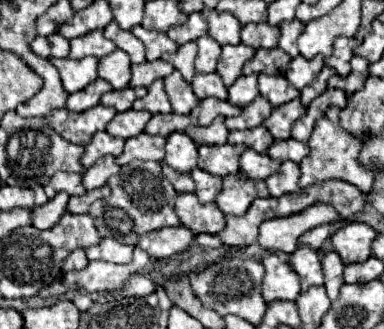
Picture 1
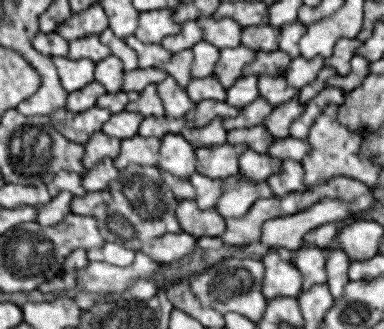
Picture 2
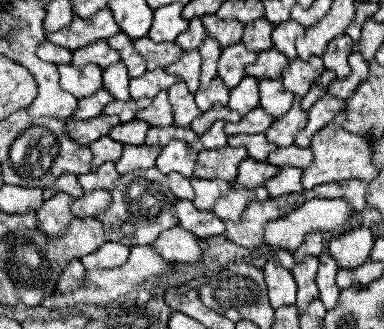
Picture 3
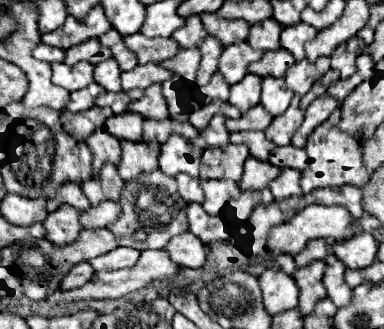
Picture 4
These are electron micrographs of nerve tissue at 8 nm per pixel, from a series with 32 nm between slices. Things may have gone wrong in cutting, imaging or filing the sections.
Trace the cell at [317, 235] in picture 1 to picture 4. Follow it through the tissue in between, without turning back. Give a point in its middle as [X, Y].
[317, 252]

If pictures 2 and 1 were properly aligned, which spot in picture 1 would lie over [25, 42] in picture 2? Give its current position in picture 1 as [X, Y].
[24, 46]

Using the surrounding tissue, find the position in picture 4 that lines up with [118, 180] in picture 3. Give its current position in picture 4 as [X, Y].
[123, 188]

